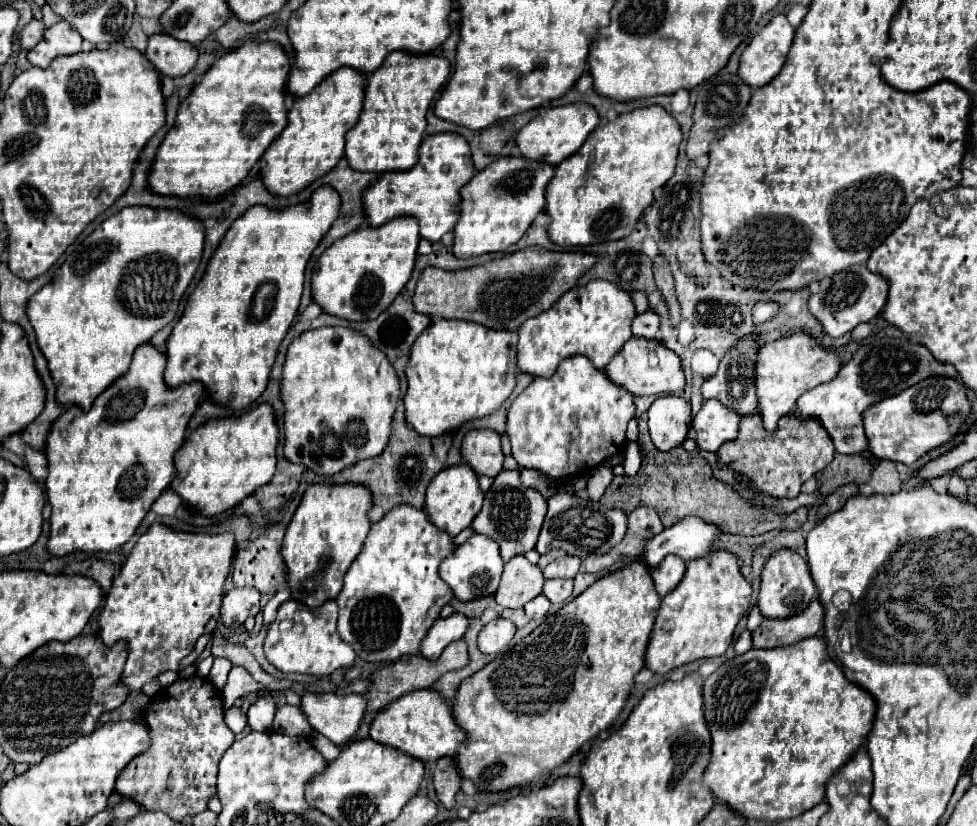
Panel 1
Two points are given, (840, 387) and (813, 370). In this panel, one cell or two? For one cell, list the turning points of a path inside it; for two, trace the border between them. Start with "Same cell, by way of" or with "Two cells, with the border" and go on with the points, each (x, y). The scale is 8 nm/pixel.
Two cells, with the border (795, 412), (796, 403), (799, 401), (799, 398), (814, 387), (829, 383), (832, 379), (835, 379), (840, 369), (842, 369), (843, 363)

